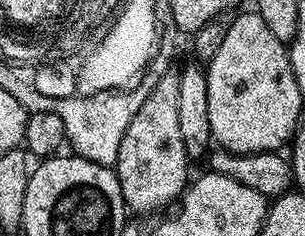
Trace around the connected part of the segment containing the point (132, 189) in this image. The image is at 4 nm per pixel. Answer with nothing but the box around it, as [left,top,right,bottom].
[115,70,190,214]

